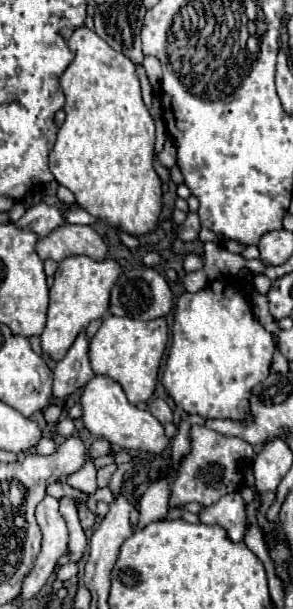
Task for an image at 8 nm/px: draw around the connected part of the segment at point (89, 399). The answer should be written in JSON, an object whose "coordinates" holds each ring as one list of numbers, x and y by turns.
{"coordinates":[[94,376,82,390,82,420,84,426,98,438,104,438,122,450,136,450,136,452,146,452,152,456,160,456,168,448,168,438,164,434,164,426,148,412,140,410,134,404,126,400,126,394,122,388,112,382,106,376]]}

